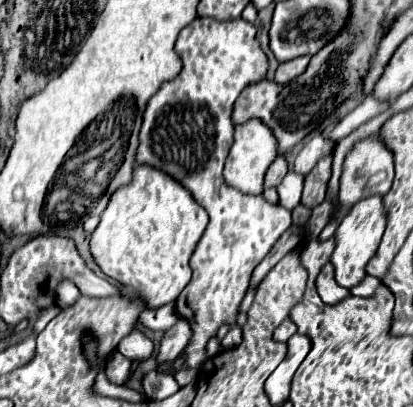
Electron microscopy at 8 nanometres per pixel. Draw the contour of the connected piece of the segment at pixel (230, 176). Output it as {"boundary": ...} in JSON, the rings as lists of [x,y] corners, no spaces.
{"boundary":[[[248,120],[242,126],[236,126],[234,132],[234,144],[230,148],[230,154],[226,158],[226,166],[224,166],[224,180],[228,186],[238,188],[240,192],[246,194],[262,194],[264,188],[264,174],[268,170],[268,166],[274,162],[276,158],[276,140],[274,134],[270,134],[270,130],[260,122],[260,120]]]}

